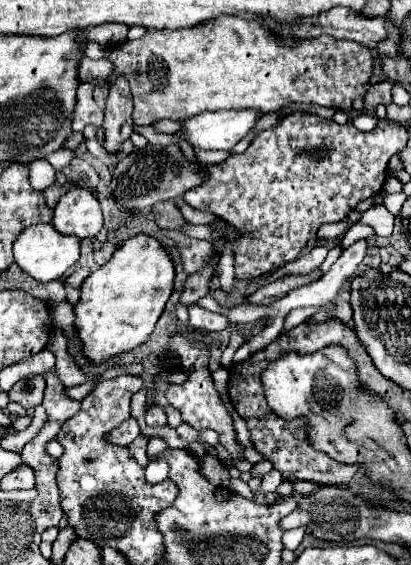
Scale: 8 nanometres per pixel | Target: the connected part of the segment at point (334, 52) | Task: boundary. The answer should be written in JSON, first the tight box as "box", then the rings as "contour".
{"box":[104,16,374,126],"contour":[[[222,16],[214,24],[202,24],[198,28],[170,30],[170,32],[150,32],[140,40],[122,42],[116,48],[104,52],[104,58],[114,64],[112,74],[124,74],[130,82],[130,92],[134,98],[134,124],[150,126],[158,120],[186,120],[200,112],[216,110],[242,110],[256,108],[264,112],[276,112],[290,102],[312,102],[318,106],[332,106],[344,112],[352,110],[352,102],[366,94],[374,54],[350,40],[332,40],[330,36],[318,36],[314,40],[302,40],[300,44],[282,44],[268,28],[258,20],[242,16]]]}

